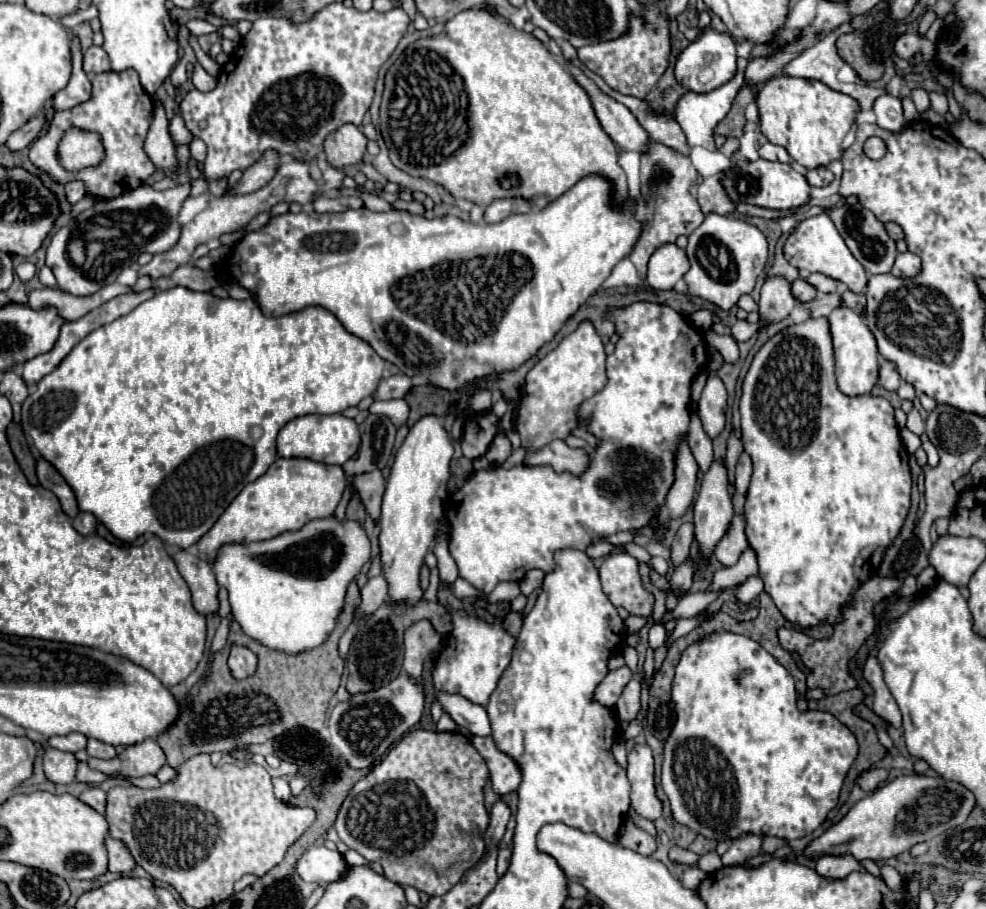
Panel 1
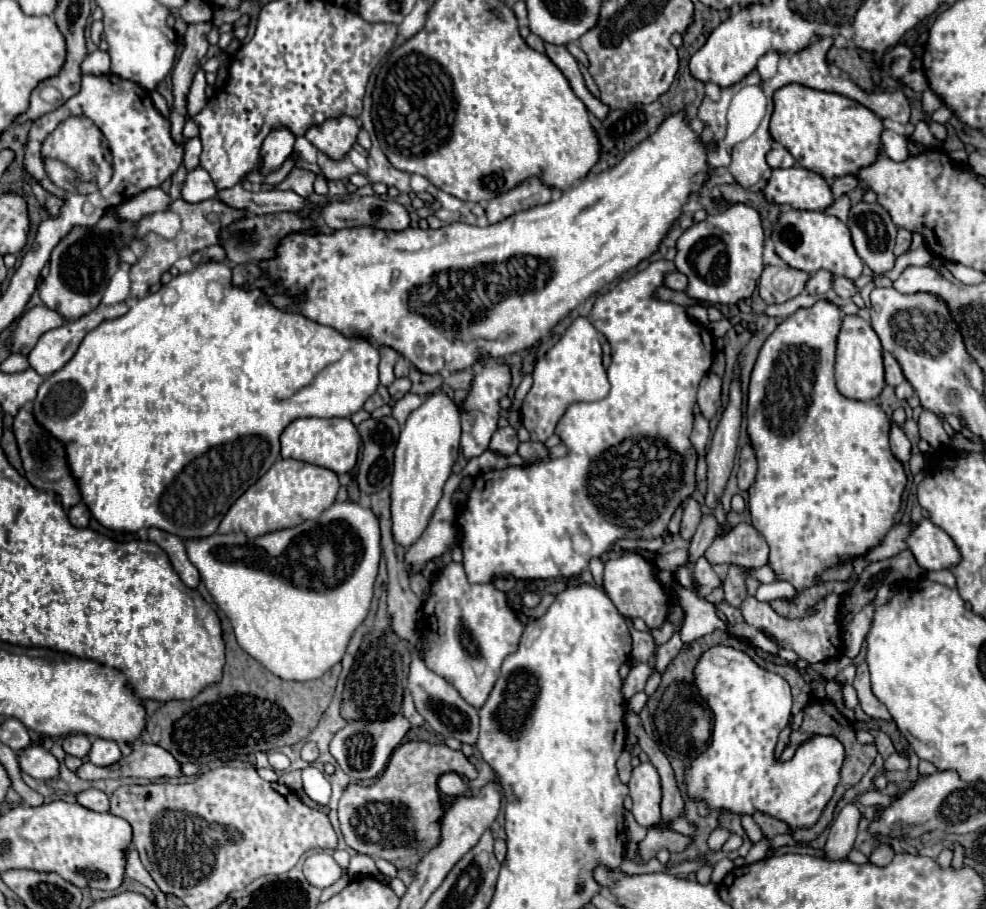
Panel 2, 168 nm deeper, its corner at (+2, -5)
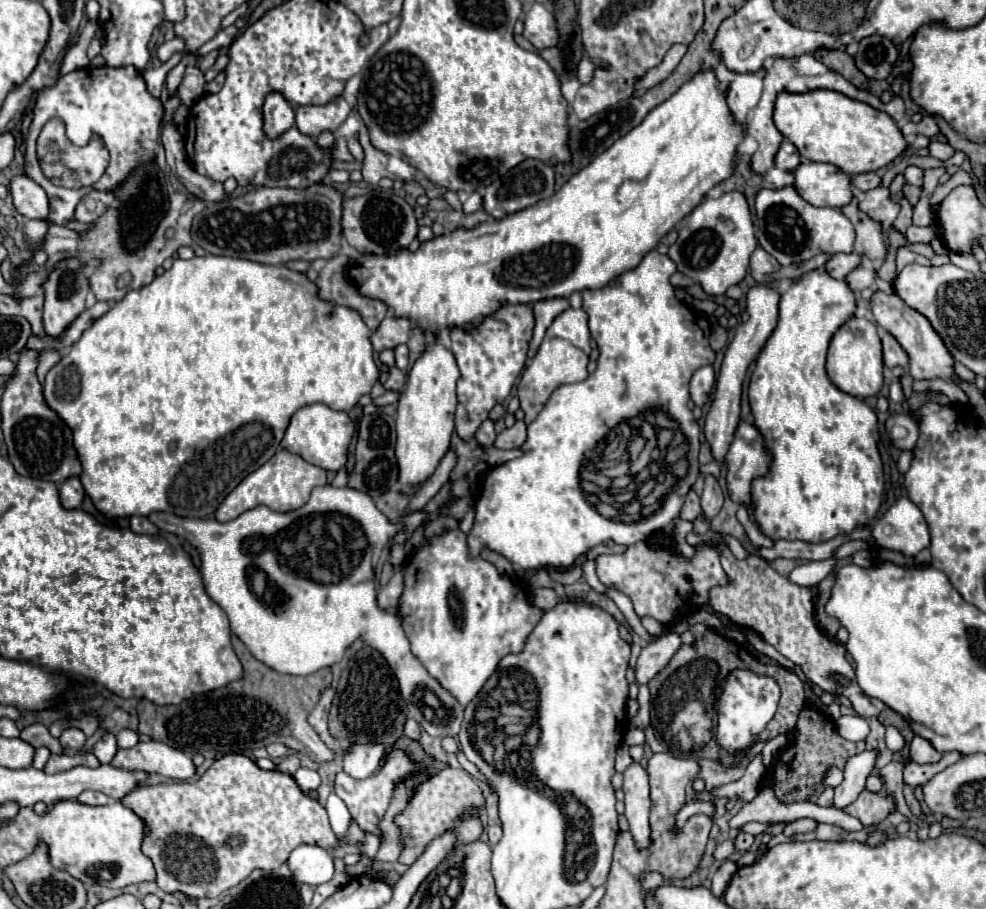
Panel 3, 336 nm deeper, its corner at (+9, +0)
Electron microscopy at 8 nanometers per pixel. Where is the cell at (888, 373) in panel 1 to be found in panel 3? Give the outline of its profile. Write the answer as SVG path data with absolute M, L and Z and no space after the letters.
M880 329L880 339L882 339L882 353L884 353L884 365L888 369L894 367L908 367L908 355L904 353L904 349L898 345L898 341Z

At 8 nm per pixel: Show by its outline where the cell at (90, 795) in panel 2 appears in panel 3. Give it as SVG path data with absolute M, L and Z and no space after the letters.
M84 791L80 797L78 797L80 803L84 805L106 805L108 803L108 797L100 791Z

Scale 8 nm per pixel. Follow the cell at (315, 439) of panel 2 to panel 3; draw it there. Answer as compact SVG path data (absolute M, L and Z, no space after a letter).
M316 403L316 405L302 407L292 415L280 447L290 451L290 453L300 455L304 461L308 461L312 465L318 465L326 471L338 471L346 463L352 433L354 433L354 423L350 421L350 417L346 413L334 411L326 405Z

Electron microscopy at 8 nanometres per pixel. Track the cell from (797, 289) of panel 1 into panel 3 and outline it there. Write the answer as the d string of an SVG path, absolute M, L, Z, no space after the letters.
M838 253L838 255L832 255L828 259L828 263L824 265L824 271L828 271L828 275L832 275L834 279L844 279L860 263L862 263L862 255L856 255L856 253Z

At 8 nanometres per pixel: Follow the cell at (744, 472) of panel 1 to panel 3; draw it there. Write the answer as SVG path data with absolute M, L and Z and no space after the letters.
M740 423L734 441L726 453L728 463L728 493L732 501L750 501L750 483L754 477L766 475L770 465L770 455L764 449L762 435L750 423Z

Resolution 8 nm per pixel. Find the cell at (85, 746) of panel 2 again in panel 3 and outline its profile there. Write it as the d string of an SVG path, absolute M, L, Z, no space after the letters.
M70 727L70 729L66 729L66 731L60 735L60 743L62 743L62 747L66 747L66 749L80 751L80 749L84 747L84 743L86 743L86 735L84 735L80 729Z

